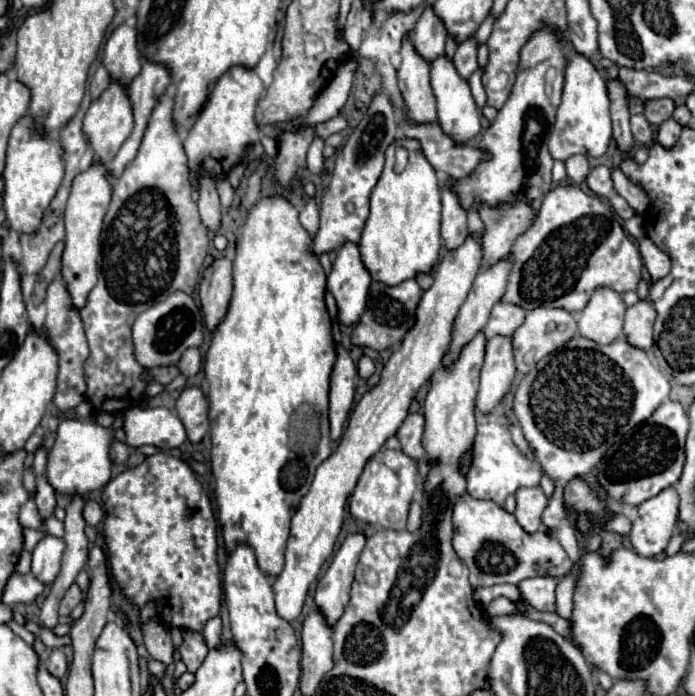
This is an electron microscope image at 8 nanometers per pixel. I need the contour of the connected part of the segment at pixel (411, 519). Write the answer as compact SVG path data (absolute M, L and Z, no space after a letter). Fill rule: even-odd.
M414 499L408 509L408 529L416 531L420 529L420 525L422 525L422 507L420 507L420 501Z

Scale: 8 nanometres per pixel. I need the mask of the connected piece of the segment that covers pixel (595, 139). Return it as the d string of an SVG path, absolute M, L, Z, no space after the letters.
M576 53L574 59L566 65L562 103L558 107L556 125L550 135L550 155L560 161L566 161L572 155L602 157L608 151L610 137L612 137L612 123L610 123L610 99L606 93L606 83L602 75L594 69L594 65Z

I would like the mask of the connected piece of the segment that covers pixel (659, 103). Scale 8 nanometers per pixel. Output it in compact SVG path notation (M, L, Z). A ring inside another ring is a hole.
M664 97L664 99L654 99L654 101L648 101L646 103L646 109L644 109L644 117L652 123L652 125L660 125L664 123L664 119L668 119L674 111L674 101Z

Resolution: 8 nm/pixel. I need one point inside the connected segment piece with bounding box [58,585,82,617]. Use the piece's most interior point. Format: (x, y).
(73, 596)

